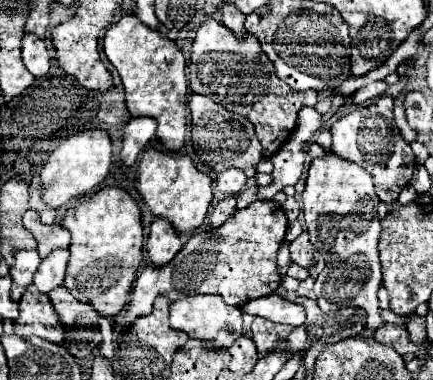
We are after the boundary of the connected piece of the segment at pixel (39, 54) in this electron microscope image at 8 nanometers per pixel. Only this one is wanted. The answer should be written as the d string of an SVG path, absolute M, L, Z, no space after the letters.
M24 35L24 39L22 39L22 61L24 61L24 67L34 77L46 75L50 69L48 43L44 39L34 37L34 35Z

